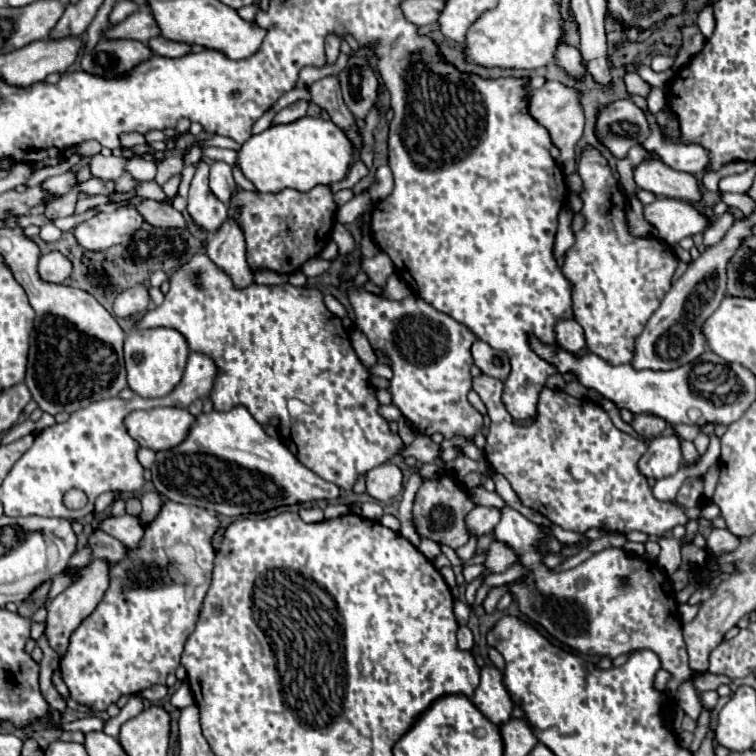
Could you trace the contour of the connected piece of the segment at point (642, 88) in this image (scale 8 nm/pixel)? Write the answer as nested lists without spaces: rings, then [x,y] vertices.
[[[626,72],[624,74],[624,84],[626,84],[626,90],[632,92],[632,94],[646,96],[650,92],[650,86],[636,72]]]

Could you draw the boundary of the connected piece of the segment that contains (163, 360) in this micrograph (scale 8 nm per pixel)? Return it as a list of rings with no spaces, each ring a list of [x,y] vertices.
[[[174,328],[132,330],[124,342],[124,358],[128,372],[128,386],[142,398],[160,398],[170,394],[182,378],[186,358],[190,354],[186,338]]]

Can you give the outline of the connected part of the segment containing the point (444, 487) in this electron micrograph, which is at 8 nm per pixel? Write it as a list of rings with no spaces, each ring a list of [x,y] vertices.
[[[442,474],[440,478],[426,480],[422,482],[420,490],[416,492],[416,500],[414,500],[414,522],[416,522],[418,534],[434,542],[442,542],[450,548],[464,546],[468,542],[464,518],[472,508],[474,508],[474,502],[470,500],[468,492],[460,486],[460,482],[456,482],[454,476]]]

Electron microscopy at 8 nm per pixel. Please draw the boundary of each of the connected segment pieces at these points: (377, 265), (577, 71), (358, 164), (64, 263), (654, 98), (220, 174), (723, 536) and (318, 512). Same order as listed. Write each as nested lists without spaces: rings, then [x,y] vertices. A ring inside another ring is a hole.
[[[378,252],[374,258],[362,258],[360,270],[368,276],[368,280],[372,284],[384,288],[386,280],[394,272],[394,264],[392,264],[392,260],[384,252]]]
[[[564,42],[556,50],[556,64],[562,66],[572,76],[578,76],[580,78],[584,74],[584,68],[580,64],[580,52],[576,48],[564,44]]]
[[[358,158],[358,160],[352,162],[352,166],[350,166],[346,178],[340,180],[340,182],[336,182],[336,184],[332,186],[332,190],[338,192],[338,190],[342,190],[342,188],[354,188],[354,186],[360,182],[360,178],[364,178],[366,174],[368,174],[368,168],[366,168],[364,162]]]
[[[48,252],[40,258],[38,272],[46,282],[64,282],[72,274],[72,264],[62,252]]]
[[[652,88],[652,92],[650,92],[650,96],[646,98],[646,102],[648,102],[648,108],[650,108],[654,114],[660,112],[662,106],[664,106],[664,92],[662,92],[660,88]]]
[[[212,162],[210,164],[210,182],[208,182],[212,194],[220,202],[228,202],[230,194],[236,190],[236,182],[232,176],[232,166],[226,162]]]
[[[714,528],[710,532],[710,536],[706,538],[706,550],[710,554],[732,552],[732,550],[736,550],[738,544],[740,544],[738,536],[734,536],[730,530],[720,530],[720,528]]]
[[[302,506],[298,514],[300,514],[300,518],[302,518],[304,522],[322,522],[322,520],[324,520],[322,508],[318,508],[318,506],[312,506],[312,508]]]

